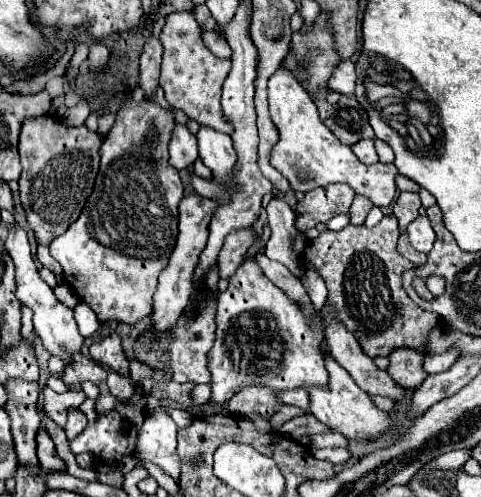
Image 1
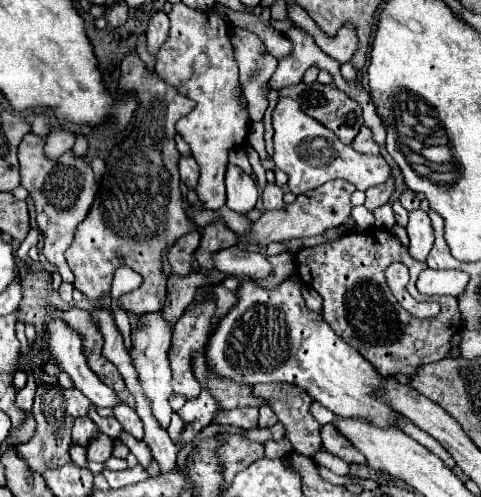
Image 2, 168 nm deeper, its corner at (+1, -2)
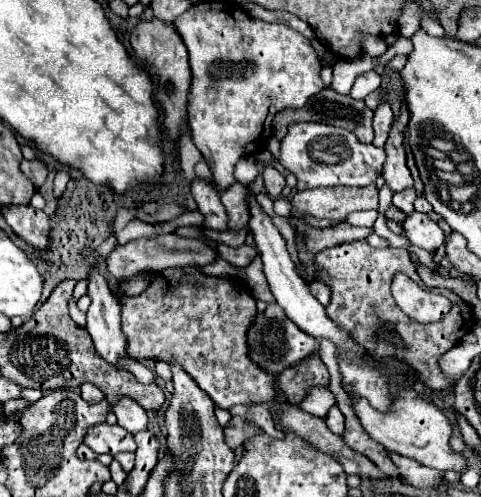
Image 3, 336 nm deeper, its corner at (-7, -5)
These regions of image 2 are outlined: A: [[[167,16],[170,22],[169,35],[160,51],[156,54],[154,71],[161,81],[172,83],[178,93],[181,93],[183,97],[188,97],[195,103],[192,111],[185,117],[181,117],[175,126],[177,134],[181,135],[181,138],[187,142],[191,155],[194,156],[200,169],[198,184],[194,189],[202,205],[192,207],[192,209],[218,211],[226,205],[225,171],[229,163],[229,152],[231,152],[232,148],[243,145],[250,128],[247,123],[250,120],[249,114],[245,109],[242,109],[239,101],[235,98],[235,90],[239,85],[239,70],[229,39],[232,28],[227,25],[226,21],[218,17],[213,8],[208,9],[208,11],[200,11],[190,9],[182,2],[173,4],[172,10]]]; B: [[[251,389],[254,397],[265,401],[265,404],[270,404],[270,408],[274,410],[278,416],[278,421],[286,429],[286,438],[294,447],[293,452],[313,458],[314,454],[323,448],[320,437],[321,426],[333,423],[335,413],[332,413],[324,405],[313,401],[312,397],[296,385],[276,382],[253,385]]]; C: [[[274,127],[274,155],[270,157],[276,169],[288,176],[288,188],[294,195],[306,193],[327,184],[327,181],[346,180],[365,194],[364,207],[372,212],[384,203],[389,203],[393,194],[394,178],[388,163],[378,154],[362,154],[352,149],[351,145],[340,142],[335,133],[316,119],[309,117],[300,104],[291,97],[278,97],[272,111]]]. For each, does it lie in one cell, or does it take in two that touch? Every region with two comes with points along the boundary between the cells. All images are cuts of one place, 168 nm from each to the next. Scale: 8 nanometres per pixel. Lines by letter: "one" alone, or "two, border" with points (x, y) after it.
A: one
B: two, border (313, 401), (309, 405), (308, 411), (320, 426)
C: two, border (391, 175), (386, 181), (369, 187), (365, 191)

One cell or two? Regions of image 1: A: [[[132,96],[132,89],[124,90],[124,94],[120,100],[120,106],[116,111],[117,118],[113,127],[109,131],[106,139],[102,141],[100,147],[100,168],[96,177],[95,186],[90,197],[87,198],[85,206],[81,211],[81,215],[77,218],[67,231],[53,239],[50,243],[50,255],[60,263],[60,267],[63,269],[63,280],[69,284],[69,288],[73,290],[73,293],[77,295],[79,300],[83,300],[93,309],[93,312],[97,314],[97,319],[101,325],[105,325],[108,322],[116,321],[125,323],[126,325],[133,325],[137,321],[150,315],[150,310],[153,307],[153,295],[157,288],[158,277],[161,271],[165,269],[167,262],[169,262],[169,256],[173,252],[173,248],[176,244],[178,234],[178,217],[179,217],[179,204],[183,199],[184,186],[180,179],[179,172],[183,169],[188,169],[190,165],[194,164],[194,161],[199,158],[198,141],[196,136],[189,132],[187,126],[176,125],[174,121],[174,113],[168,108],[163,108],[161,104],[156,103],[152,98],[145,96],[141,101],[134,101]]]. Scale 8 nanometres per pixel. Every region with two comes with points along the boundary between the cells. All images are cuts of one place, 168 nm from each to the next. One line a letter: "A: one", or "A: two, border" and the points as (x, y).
A: two, border (175, 124), (168, 144), (168, 162), (178, 172)

